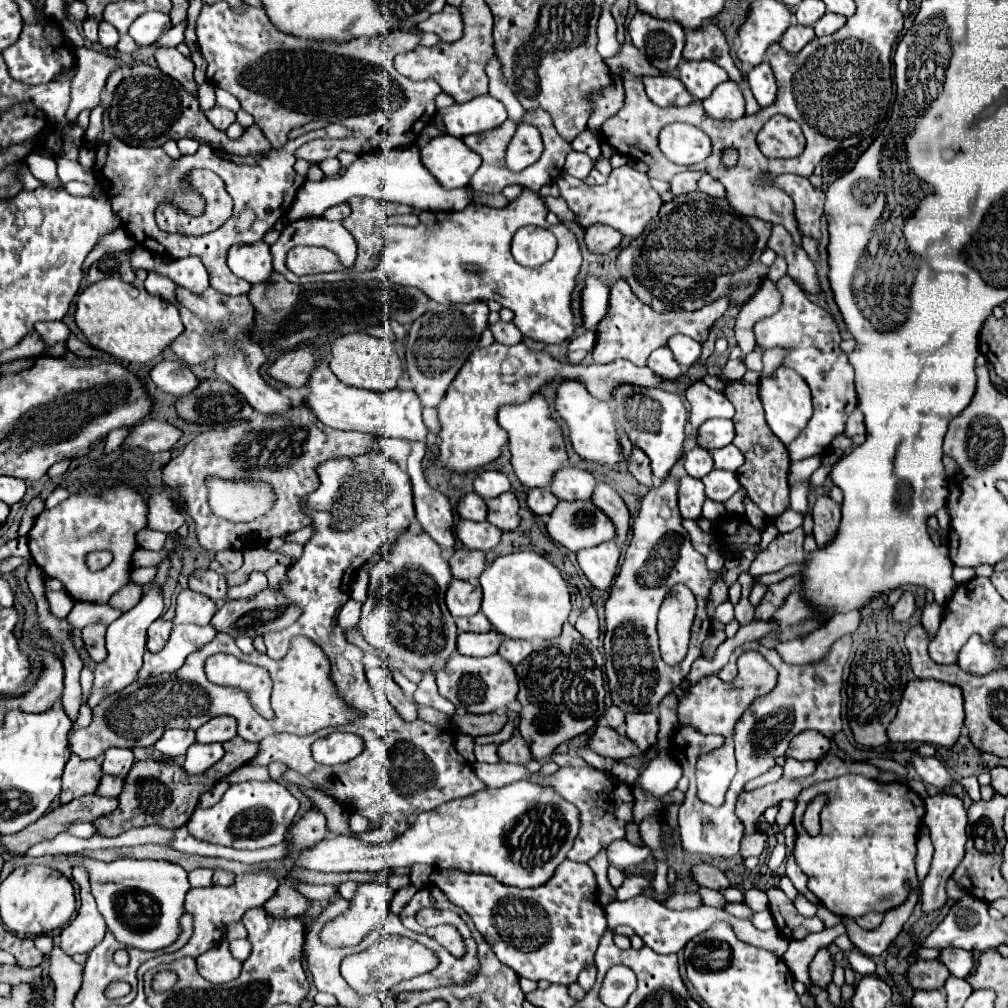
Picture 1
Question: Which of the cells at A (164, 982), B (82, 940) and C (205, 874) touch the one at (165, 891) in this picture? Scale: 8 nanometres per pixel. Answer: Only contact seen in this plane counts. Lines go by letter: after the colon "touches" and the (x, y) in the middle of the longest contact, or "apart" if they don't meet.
A: apart
B: touches (93, 896)
C: touches (188, 880)

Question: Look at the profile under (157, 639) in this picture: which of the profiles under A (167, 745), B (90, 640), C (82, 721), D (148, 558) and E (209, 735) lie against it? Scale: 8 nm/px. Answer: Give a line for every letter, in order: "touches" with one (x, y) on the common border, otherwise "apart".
A: apart
B: apart
C: apart
D: apart
E: apart

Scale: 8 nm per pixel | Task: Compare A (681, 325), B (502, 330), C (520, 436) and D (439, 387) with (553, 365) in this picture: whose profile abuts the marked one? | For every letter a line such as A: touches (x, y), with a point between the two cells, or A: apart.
A: touches (621, 358)
B: touches (507, 345)
C: touches (502, 405)
D: touches (455, 376)

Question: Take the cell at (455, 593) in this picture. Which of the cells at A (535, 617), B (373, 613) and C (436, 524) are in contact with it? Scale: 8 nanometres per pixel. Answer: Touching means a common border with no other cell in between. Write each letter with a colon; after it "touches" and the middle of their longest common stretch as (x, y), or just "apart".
A: touches (482, 597)
B: touches (445, 601)
C: apart

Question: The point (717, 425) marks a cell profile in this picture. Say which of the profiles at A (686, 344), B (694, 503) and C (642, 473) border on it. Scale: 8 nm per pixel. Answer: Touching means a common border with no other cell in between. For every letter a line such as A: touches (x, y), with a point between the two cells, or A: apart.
A: apart
B: apart
C: apart

